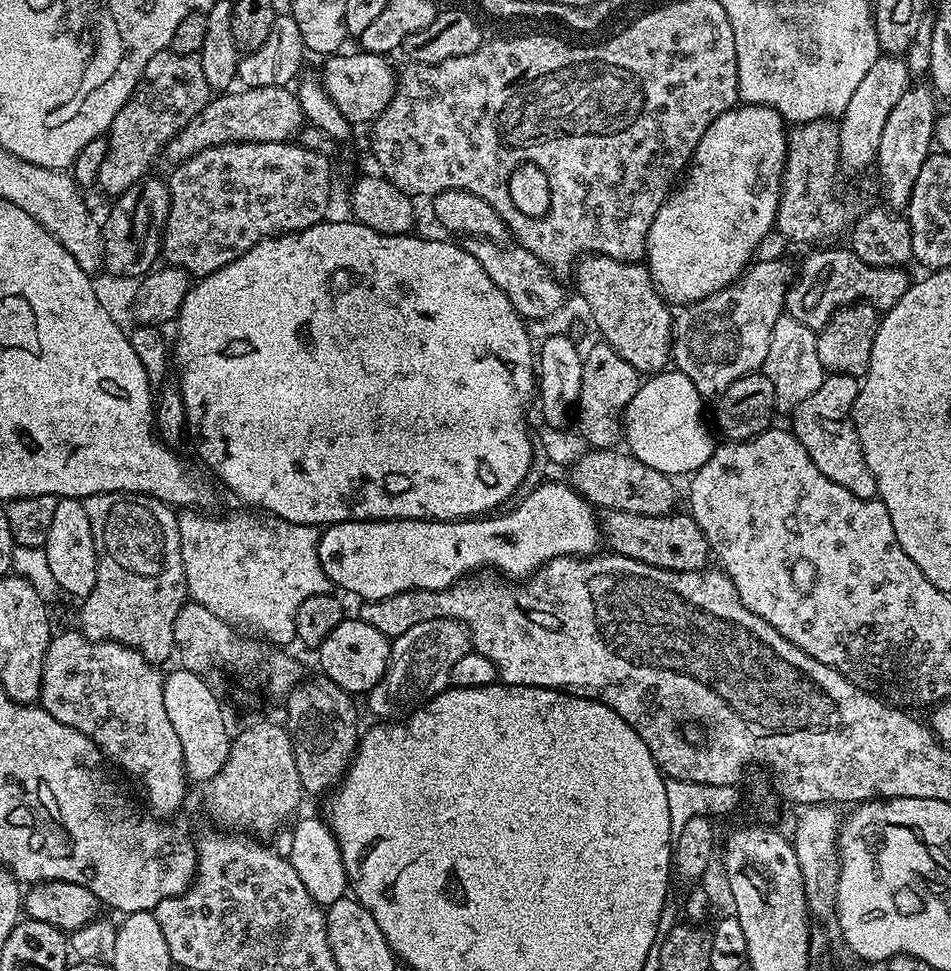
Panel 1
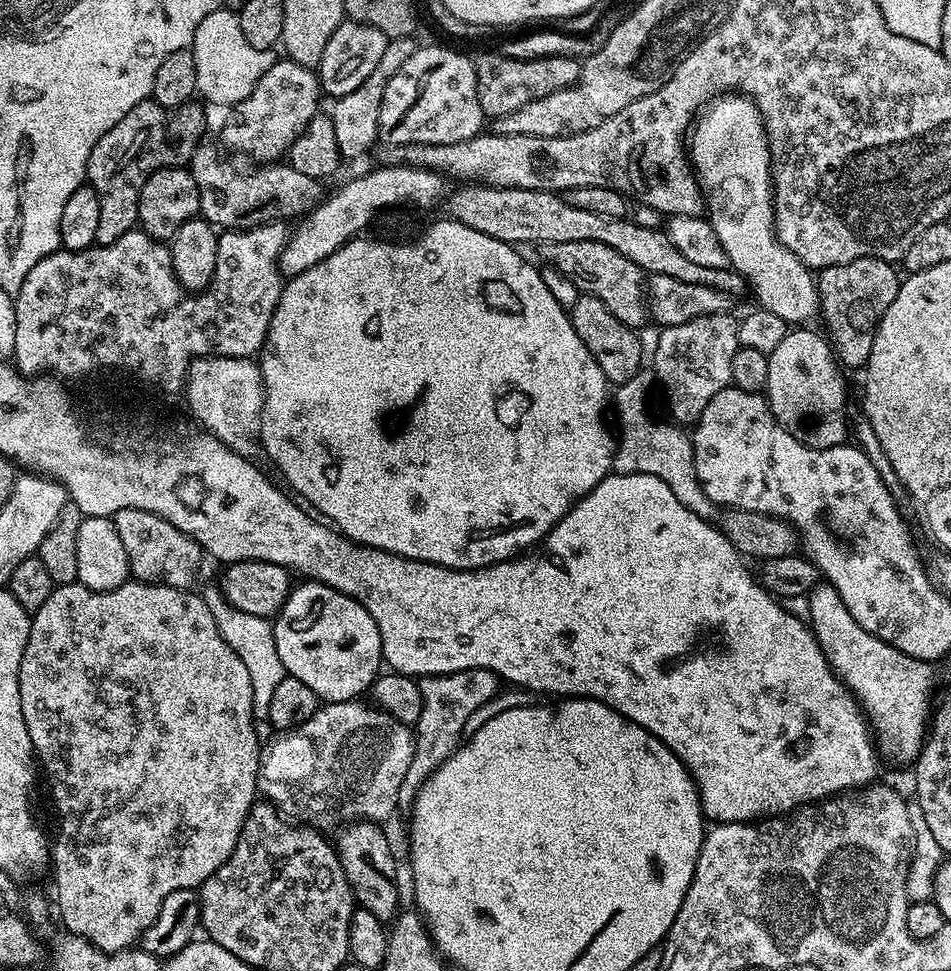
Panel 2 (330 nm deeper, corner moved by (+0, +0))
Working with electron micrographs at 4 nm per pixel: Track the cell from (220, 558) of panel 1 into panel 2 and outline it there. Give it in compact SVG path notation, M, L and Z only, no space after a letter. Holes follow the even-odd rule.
M212 586L206 590L203 589L202 595L210 614L214 614L214 622L222 638L228 643L230 650L234 650L234 654L242 658L242 663L246 665L246 670L250 674L250 686L254 690L253 717L267 717L270 698L274 698L274 689L277 688L278 682L282 682L286 674L282 666L282 658L278 658L278 646L274 642L273 621L238 610L224 599L224 594L219 587Z

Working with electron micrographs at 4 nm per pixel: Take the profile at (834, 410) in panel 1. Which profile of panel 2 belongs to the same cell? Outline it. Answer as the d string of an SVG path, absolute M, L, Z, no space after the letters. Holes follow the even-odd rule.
M796 326L788 330L778 346L768 354L768 387L766 399L773 416L789 432L812 448L833 448L845 443L850 436L850 424L844 417L844 376L841 365L832 351L832 345L823 335L811 332L811 327Z

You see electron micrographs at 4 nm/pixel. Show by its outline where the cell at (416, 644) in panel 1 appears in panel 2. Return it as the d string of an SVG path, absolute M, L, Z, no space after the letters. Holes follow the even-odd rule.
M354 699L341 704L325 703L306 722L276 734L272 745L263 749L259 795L276 805L289 821L317 830L336 830L345 822L384 822L392 811L397 811L398 790L402 778L406 778L410 758L414 758L416 737L409 725L398 722L389 712L371 703L360 703L364 702Z

